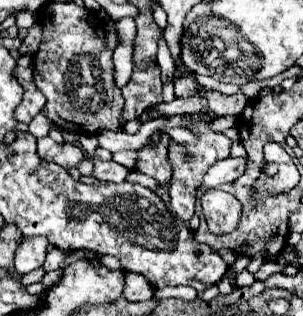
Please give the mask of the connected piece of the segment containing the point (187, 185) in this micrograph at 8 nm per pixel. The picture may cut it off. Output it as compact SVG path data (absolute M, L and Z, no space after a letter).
M205 121L193 123L193 125L183 125L185 129L193 129L197 135L197 143L193 145L179 145L175 141L169 143L169 165L173 165L173 177L169 183L169 195L171 195L171 211L183 219L189 221L195 213L195 193L197 187L203 179L203 175L207 173L207 169L217 163L219 159L229 157L229 149L231 149L231 139L225 137L223 133L215 133L211 131L209 125L205 125Z

